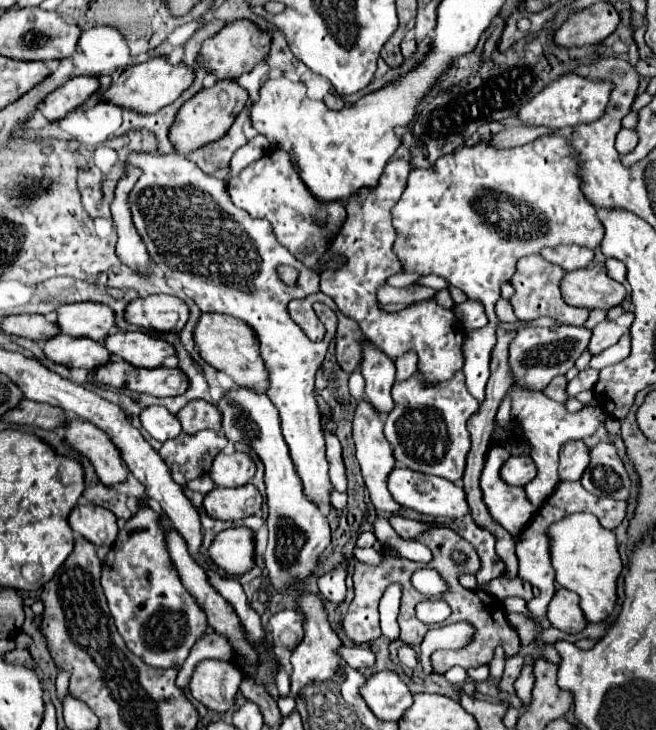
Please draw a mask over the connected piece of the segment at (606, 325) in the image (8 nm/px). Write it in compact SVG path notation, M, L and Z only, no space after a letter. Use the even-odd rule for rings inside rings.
M603 320L601 324L597 324L593 328L593 336L591 336L591 342L589 342L589 352L593 356L599 354L599 352L603 352L605 348L613 346L625 332L627 332L627 328L621 328L615 322Z

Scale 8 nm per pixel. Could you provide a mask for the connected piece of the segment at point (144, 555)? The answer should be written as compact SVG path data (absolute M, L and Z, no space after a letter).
M141 506L125 528L119 530L119 538L103 562L101 586L127 648L149 666L181 666L193 644L207 630L205 612L185 590L169 562L161 526L157 526L157 512L151 506Z

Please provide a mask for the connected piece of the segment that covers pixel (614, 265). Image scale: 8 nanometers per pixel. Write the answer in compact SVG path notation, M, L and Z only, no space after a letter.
M609 258L609 260L607 260L607 274L609 274L609 278L613 278L615 282L621 282L621 284L623 284L623 282L625 282L625 274L627 274L625 264Z

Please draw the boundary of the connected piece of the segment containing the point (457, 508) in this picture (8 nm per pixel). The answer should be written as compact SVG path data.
M393 468L387 478L387 486L389 486L389 492L395 498L395 502L399 502L401 506L413 508L421 514L429 514L435 518L447 518L447 520L463 518L465 514L469 514L469 506L465 502L463 488L445 478L413 472L409 468Z

